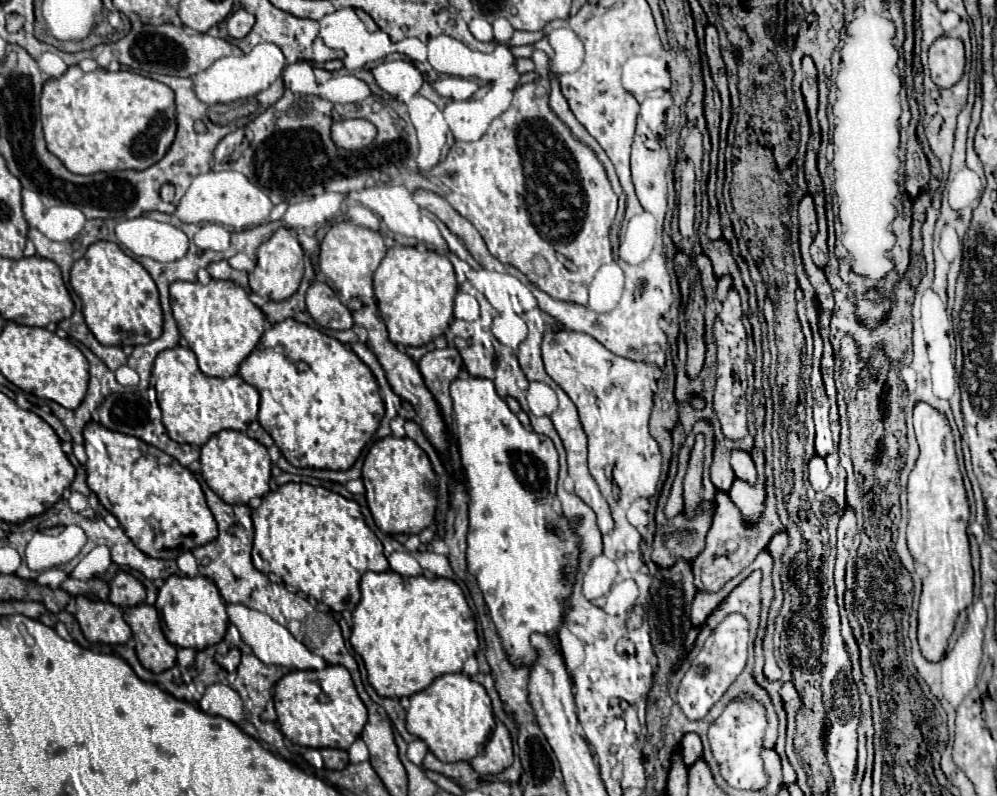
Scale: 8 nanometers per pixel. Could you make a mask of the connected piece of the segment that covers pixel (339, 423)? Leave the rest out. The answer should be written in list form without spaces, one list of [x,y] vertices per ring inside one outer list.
[[[284,320],[270,326],[252,354],[242,362],[238,374],[260,392],[258,422],[272,436],[284,458],[298,468],[348,470],[384,418],[384,402],[370,368],[336,338],[296,320]]]

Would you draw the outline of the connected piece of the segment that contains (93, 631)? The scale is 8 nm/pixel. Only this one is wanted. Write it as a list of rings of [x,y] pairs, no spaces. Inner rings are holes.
[[[84,596],[76,598],[76,620],[90,642],[126,644],[132,638],[122,610],[110,602],[94,602]]]

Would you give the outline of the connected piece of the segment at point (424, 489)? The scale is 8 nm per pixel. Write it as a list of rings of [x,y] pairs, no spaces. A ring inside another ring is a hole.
[[[386,436],[366,454],[362,480],[368,508],[376,526],[386,534],[420,534],[434,522],[438,502],[438,476],[426,452],[410,438]]]

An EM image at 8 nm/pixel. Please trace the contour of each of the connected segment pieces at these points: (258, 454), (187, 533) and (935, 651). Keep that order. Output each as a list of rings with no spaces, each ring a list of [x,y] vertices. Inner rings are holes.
[[[222,430],[214,434],[202,446],[200,464],[202,464],[202,478],[226,504],[248,504],[252,498],[264,496],[270,490],[272,462],[268,450],[258,440],[242,432]]]
[[[90,422],[84,428],[84,448],[88,454],[86,474],[90,490],[96,492],[100,504],[118,518],[120,528],[126,532],[126,536],[130,536],[130,540],[134,540],[134,544],[138,544],[138,550],[146,552],[146,556],[176,560],[182,552],[208,544],[210,540],[214,540],[214,536],[218,536],[218,524],[214,524],[214,516],[206,504],[200,482],[172,456],[150,444],[144,444],[134,436],[106,430],[96,422]]]
[[[918,402],[914,408],[914,430],[920,446],[920,456],[916,462],[916,468],[910,472],[908,478],[908,550],[914,558],[914,562],[926,566],[928,574],[922,580],[922,594],[920,594],[920,608],[918,608],[918,644],[922,650],[922,656],[928,662],[940,662],[948,638],[954,632],[956,618],[962,610],[966,610],[972,604],[972,566],[970,566],[970,546],[968,546],[968,500],[966,490],[962,484],[962,474],[958,470],[958,460],[954,452],[954,438],[952,430],[946,422],[946,418],[934,410],[932,406]]]

